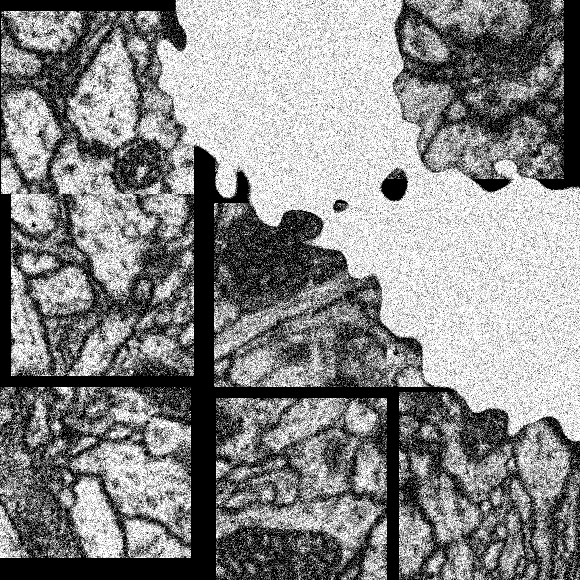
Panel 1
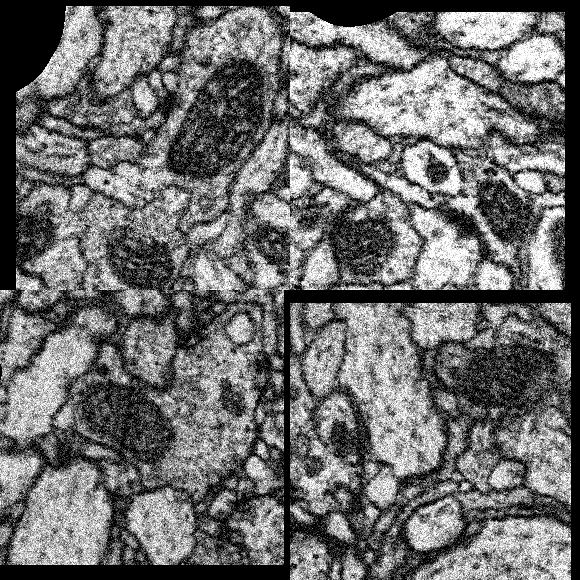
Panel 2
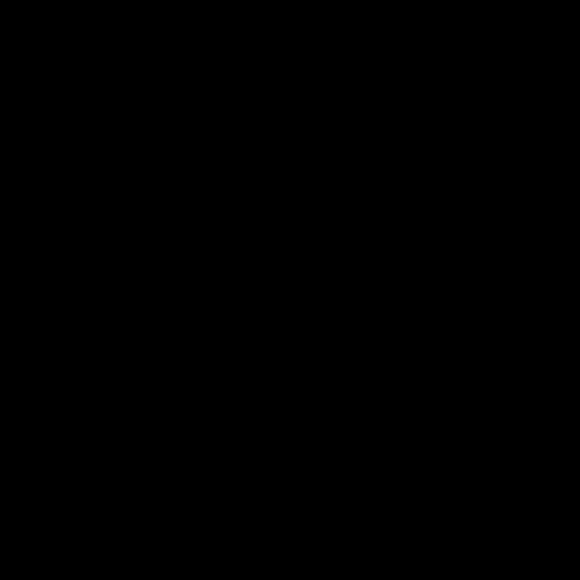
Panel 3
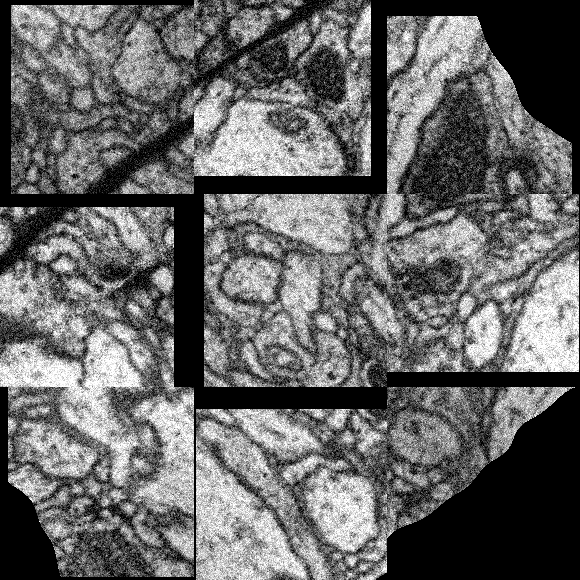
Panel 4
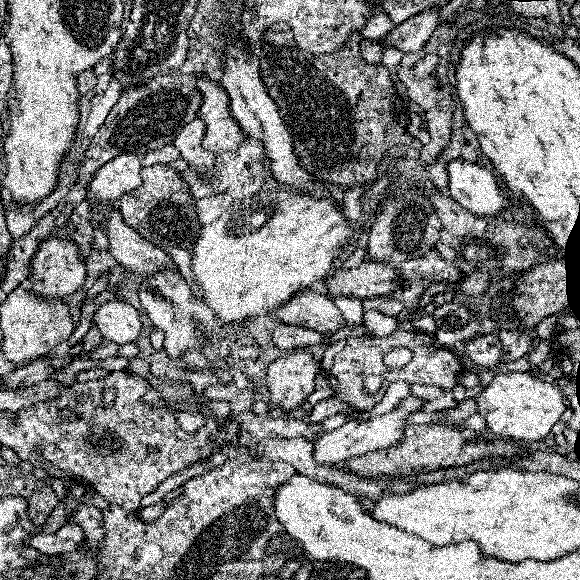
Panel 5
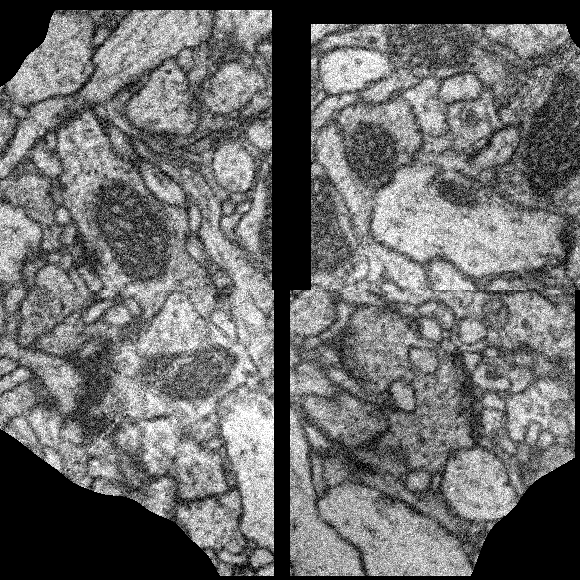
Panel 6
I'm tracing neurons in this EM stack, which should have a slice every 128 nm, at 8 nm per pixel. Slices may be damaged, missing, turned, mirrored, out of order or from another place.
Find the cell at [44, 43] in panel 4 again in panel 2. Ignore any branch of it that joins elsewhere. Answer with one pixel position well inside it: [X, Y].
[228, 76]

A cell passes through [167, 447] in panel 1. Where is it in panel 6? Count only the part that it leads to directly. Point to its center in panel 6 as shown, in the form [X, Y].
[53, 281]

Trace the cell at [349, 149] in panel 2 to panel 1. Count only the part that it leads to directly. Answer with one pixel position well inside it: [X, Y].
[174, 206]

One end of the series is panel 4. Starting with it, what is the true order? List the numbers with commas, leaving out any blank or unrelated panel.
4, 5, 6, 2, 1

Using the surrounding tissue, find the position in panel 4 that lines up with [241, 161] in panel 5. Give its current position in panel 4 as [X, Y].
[354, 89]

